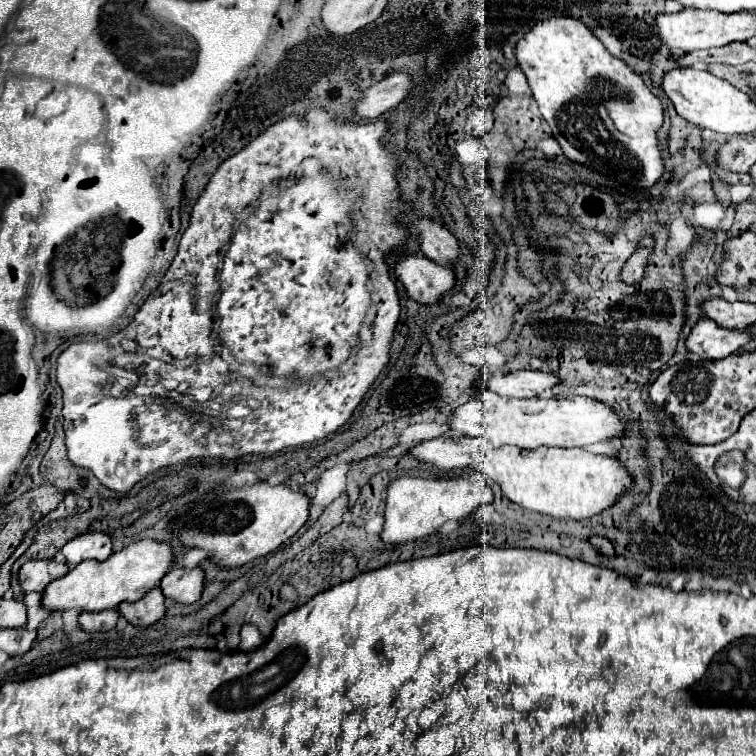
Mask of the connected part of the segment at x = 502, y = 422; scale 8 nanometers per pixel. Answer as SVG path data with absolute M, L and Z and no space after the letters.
M484 390L480 396L458 406L448 422L450 430L464 436L488 436L494 446L512 444L518 448L584 448L598 442L608 442L614 438L624 438L628 424L620 416L596 398L572 396L572 398L508 398Z

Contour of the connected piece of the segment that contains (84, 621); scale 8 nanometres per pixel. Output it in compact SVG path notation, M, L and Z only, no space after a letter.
M102 610L102 612L82 612L78 626L84 632L106 632L116 626L118 620L118 610Z

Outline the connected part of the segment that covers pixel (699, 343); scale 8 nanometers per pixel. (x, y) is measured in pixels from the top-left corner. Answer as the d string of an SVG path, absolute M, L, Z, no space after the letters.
M700 320L688 336L688 350L702 358L722 360L728 354L734 354L752 342L752 335L747 330L734 330L718 326L714 320Z

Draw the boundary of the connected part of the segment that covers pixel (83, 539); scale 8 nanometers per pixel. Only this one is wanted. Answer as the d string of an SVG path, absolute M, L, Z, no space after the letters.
M92 532L82 534L80 538L74 538L62 548L62 554L66 556L66 564L74 568L76 564L84 560L106 560L112 554L112 542L110 536L104 532Z

